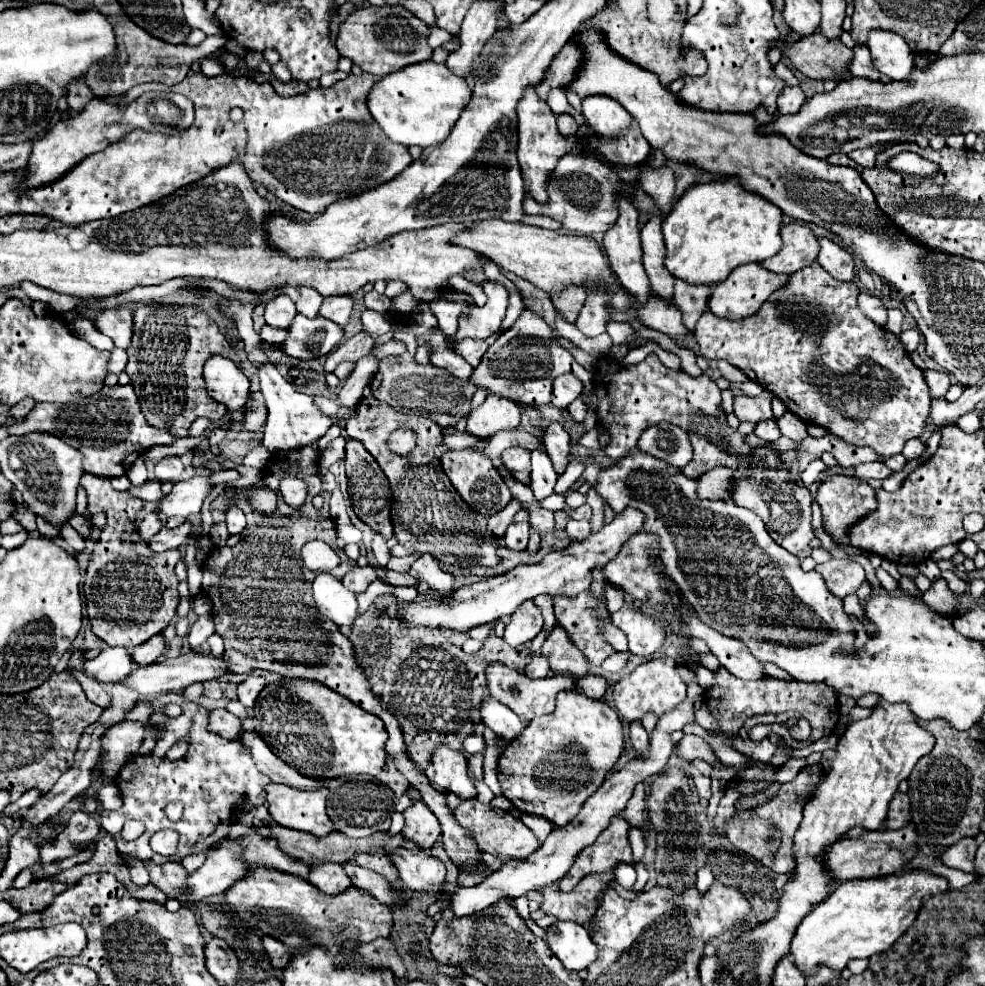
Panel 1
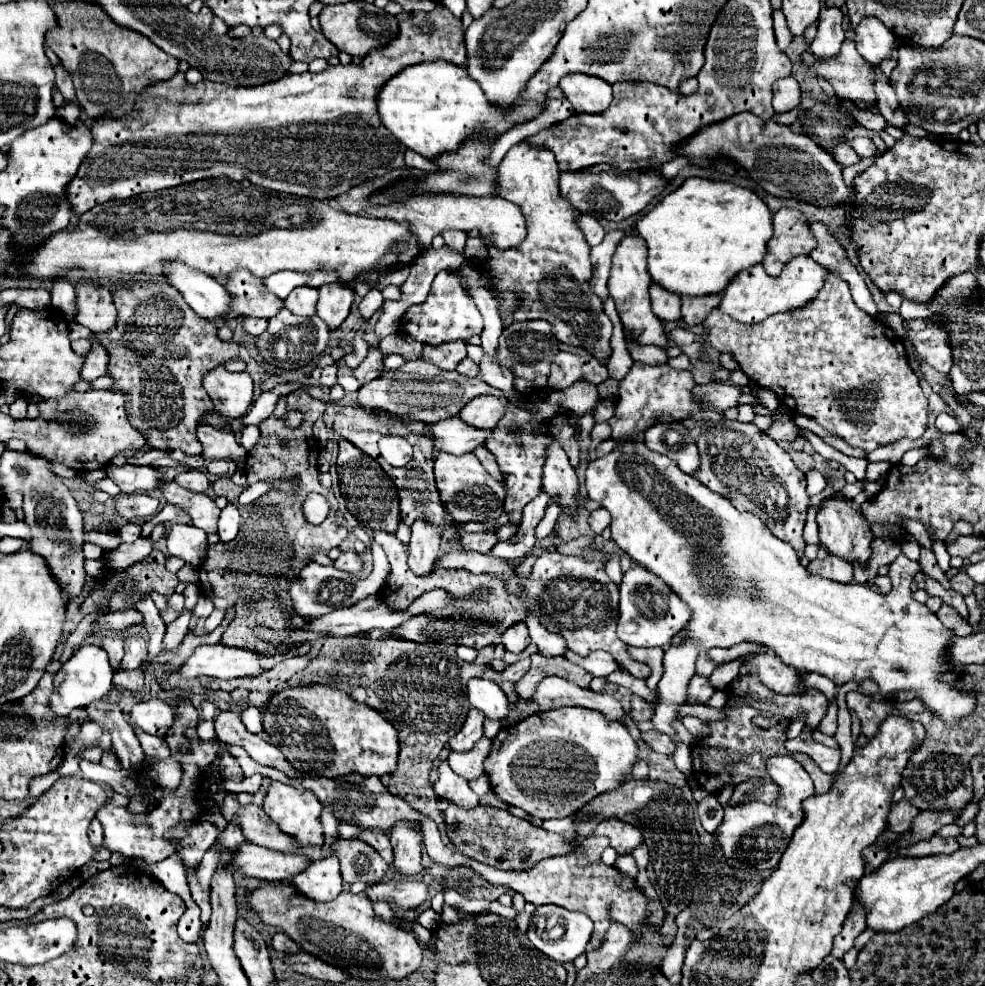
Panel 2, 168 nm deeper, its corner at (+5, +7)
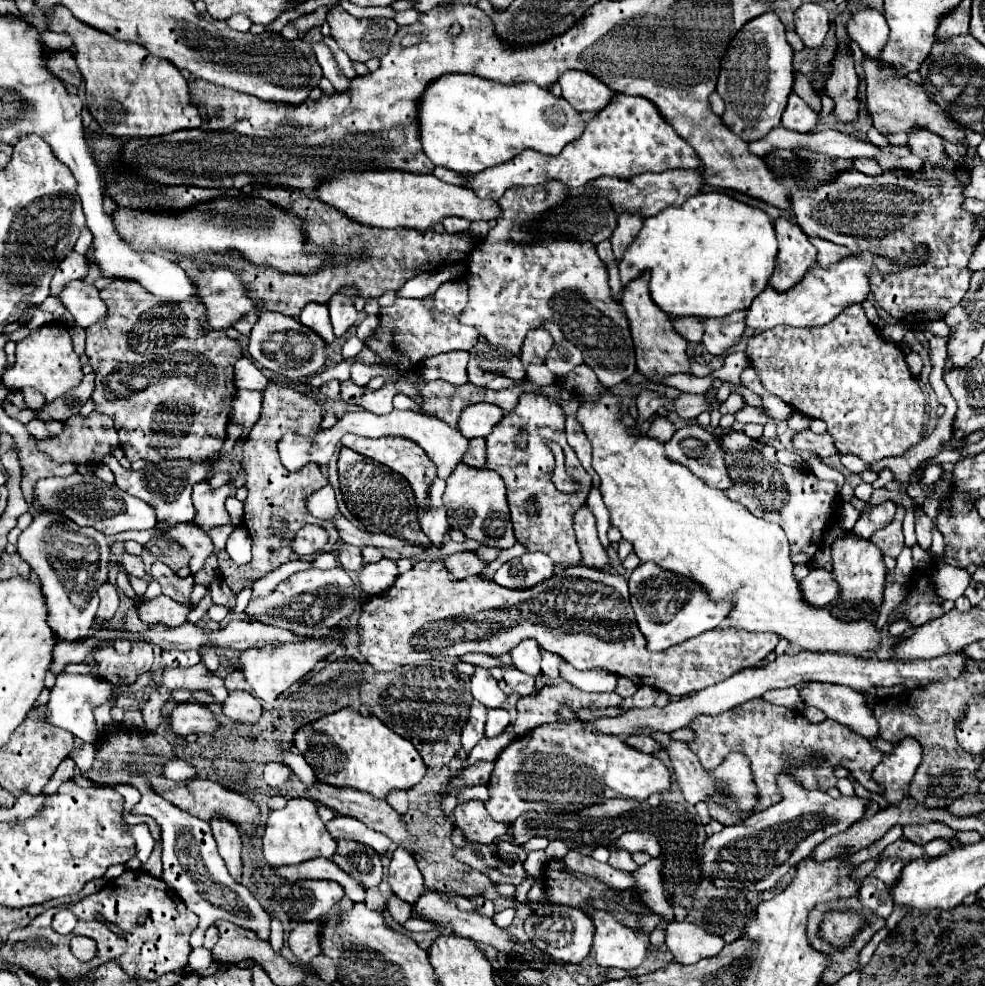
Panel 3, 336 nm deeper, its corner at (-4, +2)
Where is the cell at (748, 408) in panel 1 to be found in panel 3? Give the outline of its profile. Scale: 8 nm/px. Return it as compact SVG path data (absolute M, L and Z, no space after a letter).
M679 393L673 405L675 405L675 413L687 421L693 421L699 417L699 413L713 409L703 395L691 395L691 393Z

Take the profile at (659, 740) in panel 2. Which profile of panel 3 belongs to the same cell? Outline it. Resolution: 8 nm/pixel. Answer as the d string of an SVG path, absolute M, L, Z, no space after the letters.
M631 735L631 737L625 739L625 743L627 743L629 747L633 747L633 749L637 749L637 751L641 751L641 753L649 753L649 755L653 755L653 753L659 751L657 741L651 739L649 735Z

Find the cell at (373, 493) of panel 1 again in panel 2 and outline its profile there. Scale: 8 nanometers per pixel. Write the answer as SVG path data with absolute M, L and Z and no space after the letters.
M338 440L340 454L338 454L338 476L340 476L340 492L346 500L346 508L350 514L362 524L384 532L396 532L400 524L400 512L398 512L398 492L392 484L390 476L382 470L382 466L368 454L364 454L360 448L350 444L348 440Z

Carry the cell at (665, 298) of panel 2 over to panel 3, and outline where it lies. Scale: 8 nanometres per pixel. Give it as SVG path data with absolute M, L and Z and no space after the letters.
M681 317L681 319L673 319L673 327L675 331L685 337L689 343L699 343L703 337L703 321L695 319L695 317Z

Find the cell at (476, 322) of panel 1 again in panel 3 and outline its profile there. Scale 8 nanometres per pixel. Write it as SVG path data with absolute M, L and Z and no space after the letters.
M461 279L443 283L435 293L435 303L431 309L423 307L417 299L405 299L397 295L393 305L379 309L379 325L375 327L373 335L365 339L365 347L369 347L379 357L379 363L367 365L363 361L355 361L351 365L351 381L359 387L365 387L369 379L383 375L383 365L387 363L395 365L399 371L409 371L417 369L421 361L425 361L427 357L439 353L471 351L473 345L477 343L479 333L477 329L461 325L457 321L465 305L467 305L467 285Z

